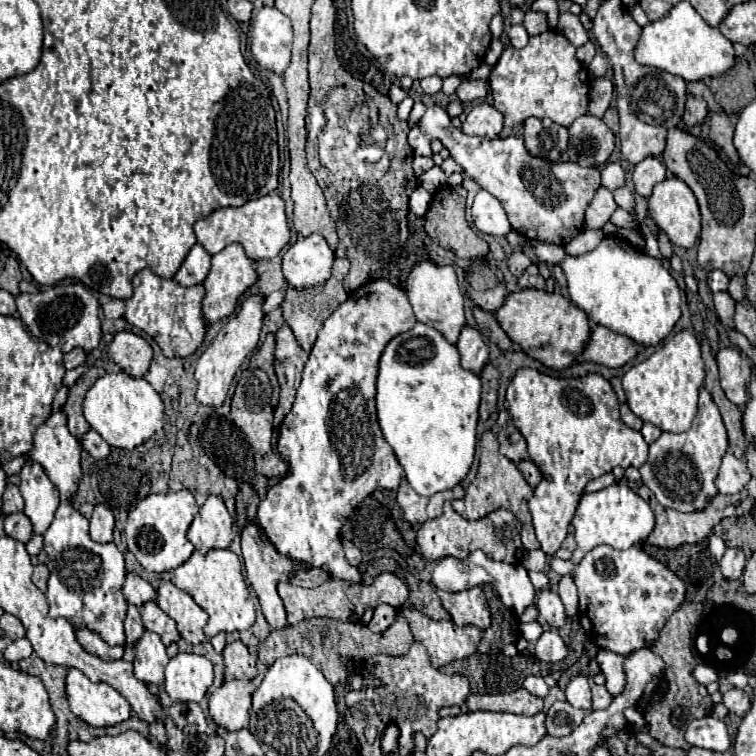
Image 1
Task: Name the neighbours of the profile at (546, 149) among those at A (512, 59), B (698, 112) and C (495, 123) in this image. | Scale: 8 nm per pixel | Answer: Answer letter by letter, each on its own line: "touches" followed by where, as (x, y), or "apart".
A: touches (548, 118)
B: apart
C: apart

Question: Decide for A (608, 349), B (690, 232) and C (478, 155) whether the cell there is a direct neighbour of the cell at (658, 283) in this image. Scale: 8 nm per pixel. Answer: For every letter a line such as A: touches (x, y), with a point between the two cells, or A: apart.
A: touches (618, 333)
B: apart
C: touches (547, 242)

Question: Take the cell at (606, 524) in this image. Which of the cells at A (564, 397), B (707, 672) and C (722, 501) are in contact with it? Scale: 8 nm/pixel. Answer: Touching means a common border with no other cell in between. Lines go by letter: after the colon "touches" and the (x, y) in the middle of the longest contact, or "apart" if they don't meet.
A: touches (576, 508)
B: apart
C: touches (652, 512)

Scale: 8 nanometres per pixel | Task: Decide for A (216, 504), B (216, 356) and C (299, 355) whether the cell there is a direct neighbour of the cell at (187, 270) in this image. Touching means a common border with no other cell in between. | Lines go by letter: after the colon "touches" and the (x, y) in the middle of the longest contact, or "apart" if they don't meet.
A: apart
B: apart
C: apart

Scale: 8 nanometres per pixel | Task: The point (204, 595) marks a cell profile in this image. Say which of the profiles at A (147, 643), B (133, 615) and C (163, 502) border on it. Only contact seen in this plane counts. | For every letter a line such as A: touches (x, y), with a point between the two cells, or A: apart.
A: apart
B: apart
C: touches (183, 562)

